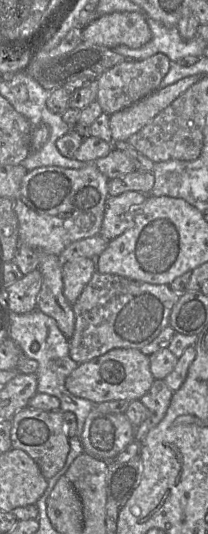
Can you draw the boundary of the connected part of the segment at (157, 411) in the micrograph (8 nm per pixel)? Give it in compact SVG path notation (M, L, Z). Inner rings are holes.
M155 379L149 391L140 401L149 411L148 418L135 429L134 440L142 443L148 432L164 418L171 402L173 391L163 379Z

